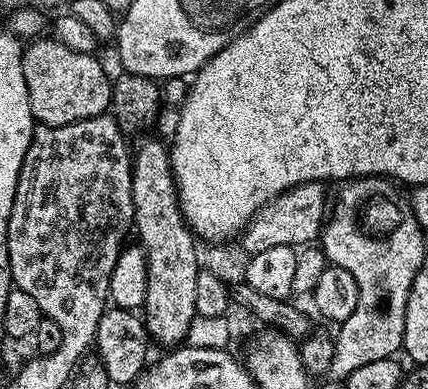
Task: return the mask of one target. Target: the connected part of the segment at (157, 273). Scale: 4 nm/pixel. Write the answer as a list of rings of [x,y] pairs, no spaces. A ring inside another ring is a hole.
[[[147,138],[139,147],[134,147],[131,159],[131,199],[133,200],[134,233],[139,233],[138,245],[142,247],[147,258],[148,288],[141,307],[141,317],[147,325],[147,333],[152,343],[160,342],[163,348],[175,348],[186,339],[197,317],[193,304],[194,289],[201,269],[199,254],[195,251],[197,239],[191,233],[191,227],[183,219],[179,207],[179,193],[175,187],[175,177],[171,171],[171,152],[166,141],[158,142],[155,138]]]

